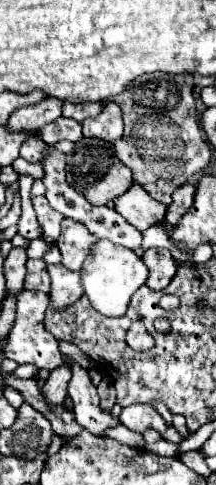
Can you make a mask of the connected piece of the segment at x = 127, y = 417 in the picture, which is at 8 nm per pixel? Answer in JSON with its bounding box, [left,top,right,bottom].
[119,404,183,442]

